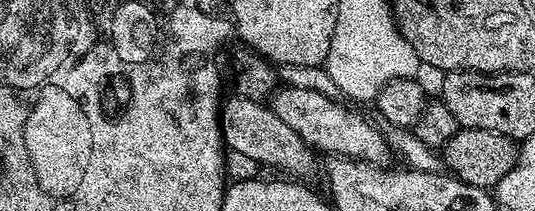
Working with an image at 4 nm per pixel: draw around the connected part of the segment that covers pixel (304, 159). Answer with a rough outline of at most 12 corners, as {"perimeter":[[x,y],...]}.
{"perimeter":[[237,94],[222,141],[266,169],[308,170],[314,153],[272,107]]}

